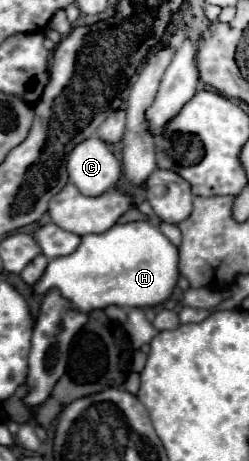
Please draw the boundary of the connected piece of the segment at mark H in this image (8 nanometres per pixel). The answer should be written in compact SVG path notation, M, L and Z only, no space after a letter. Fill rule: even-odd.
M129 222L129 224L115 224L111 230L103 234L87 234L81 236L81 244L73 254L59 256L49 260L43 276L33 284L33 292L45 296L51 290L59 290L61 296L71 304L75 312L89 314L91 310L105 310L107 306L115 304L121 308L145 308L157 306L169 298L173 286L177 282L179 254L177 248L159 232L157 226L149 222Z

